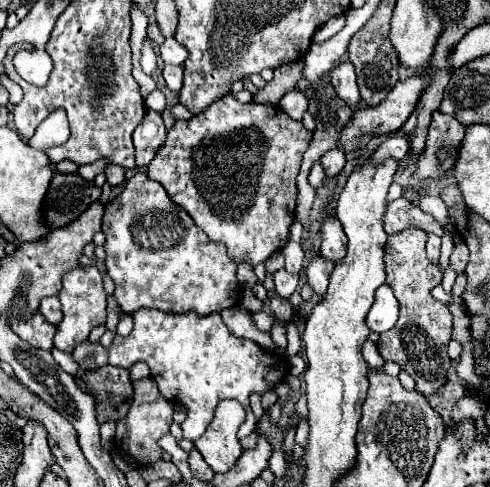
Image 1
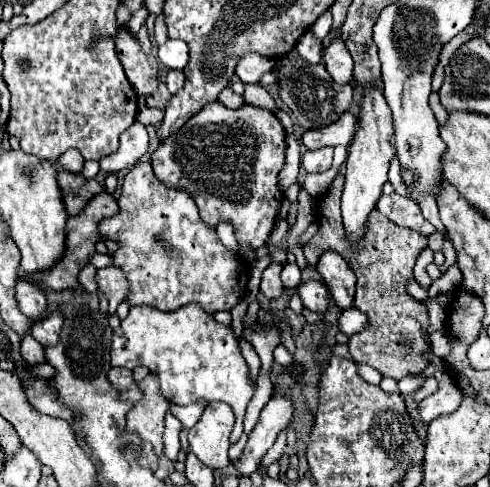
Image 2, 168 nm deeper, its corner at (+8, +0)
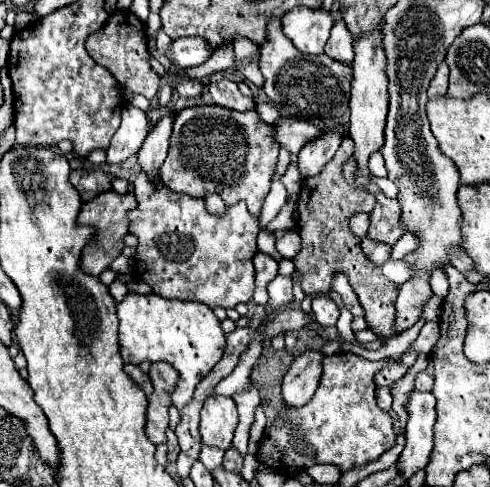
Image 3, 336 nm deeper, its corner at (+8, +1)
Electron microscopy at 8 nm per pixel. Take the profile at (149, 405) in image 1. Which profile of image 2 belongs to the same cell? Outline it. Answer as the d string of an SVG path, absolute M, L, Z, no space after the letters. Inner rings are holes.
M150 373L138 385L144 391L144 397L126 415L128 431L136 431L144 441L150 441L154 445L156 455L162 455L162 451L164 451L164 441L162 441L164 415L166 415L170 403L162 397L158 377L154 373Z

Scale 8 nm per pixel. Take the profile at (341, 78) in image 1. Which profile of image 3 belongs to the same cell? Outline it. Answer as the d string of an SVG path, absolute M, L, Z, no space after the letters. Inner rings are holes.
M340 20L332 26L332 32L330 32L330 40L326 44L326 54L332 58L332 60L338 60L338 62L344 62L344 64L352 64L352 56L354 56L354 50L352 50L352 34L348 32L346 24Z

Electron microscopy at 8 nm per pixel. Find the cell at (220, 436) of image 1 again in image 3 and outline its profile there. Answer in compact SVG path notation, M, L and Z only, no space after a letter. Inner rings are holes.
M208 396L202 408L200 420L200 438L206 446L216 446L228 450L232 444L232 432L238 424L236 404L228 396Z

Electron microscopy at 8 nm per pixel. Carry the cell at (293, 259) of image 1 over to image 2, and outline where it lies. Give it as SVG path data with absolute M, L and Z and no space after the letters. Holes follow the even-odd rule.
M286 263L284 269L282 269L280 279L282 279L282 285L284 285L286 291L288 289L296 289L300 285L300 269L298 269L298 265L296 263L292 263L292 265Z

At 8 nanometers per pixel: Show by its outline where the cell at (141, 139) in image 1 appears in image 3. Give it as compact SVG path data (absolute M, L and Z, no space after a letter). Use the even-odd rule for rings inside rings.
M128 104L122 110L122 124L112 136L112 144L106 152L106 162L108 164L120 164L128 160L130 156L136 156L140 150L144 138L148 134L148 124L146 124L146 114L132 104Z

